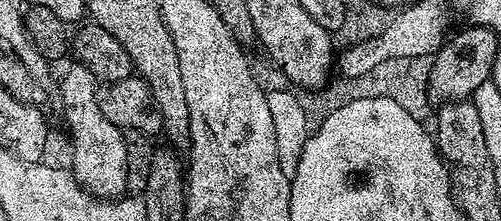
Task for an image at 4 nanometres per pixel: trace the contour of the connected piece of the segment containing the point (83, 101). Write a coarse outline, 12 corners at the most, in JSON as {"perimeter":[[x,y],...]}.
{"perimeter":[[82,63],[60,79],[70,170],[101,201],[130,184],[125,132]]}

